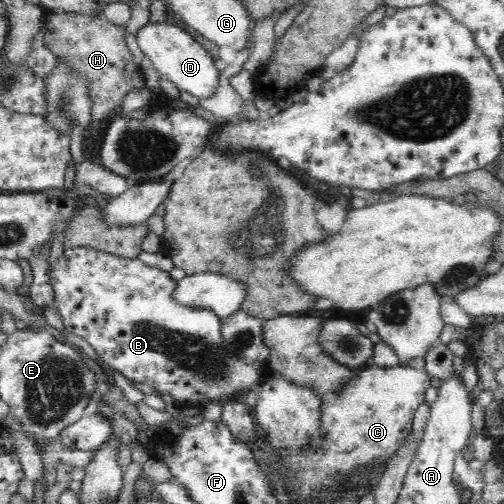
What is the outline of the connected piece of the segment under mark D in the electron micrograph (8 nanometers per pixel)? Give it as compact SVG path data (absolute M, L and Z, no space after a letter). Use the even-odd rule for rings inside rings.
M146 23L136 36L141 51L152 61L158 73L176 84L178 90L190 92L201 100L214 96L219 88L221 71L216 69L212 55L208 53L183 27L172 23Z

